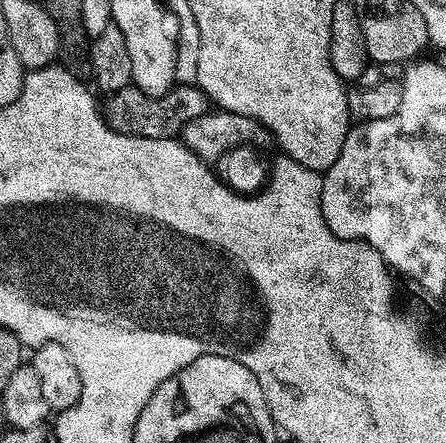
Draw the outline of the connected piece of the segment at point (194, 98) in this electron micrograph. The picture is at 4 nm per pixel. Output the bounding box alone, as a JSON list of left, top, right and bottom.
[104,84,208,139]

